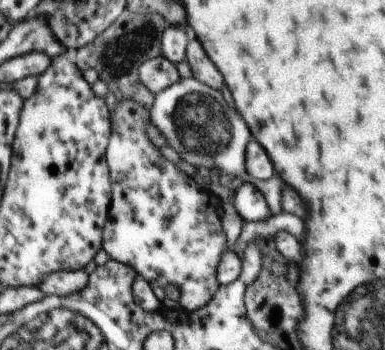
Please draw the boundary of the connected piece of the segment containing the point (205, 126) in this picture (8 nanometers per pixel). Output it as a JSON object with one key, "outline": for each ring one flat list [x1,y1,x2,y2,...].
{"outline":[[195,77,180,78,175,84,155,95,149,116,152,124,157,126,167,139,168,146,181,156,181,160,185,160,196,170,200,167,207,168,214,178,220,176,241,178,244,183,253,184,266,196,271,211,276,213,282,210,280,203,282,180,277,177,271,180,257,180,247,174,245,149,249,141,253,140,253,136,247,126,245,135,232,133,233,126,229,120,231,110,220,90,199,82]]}

